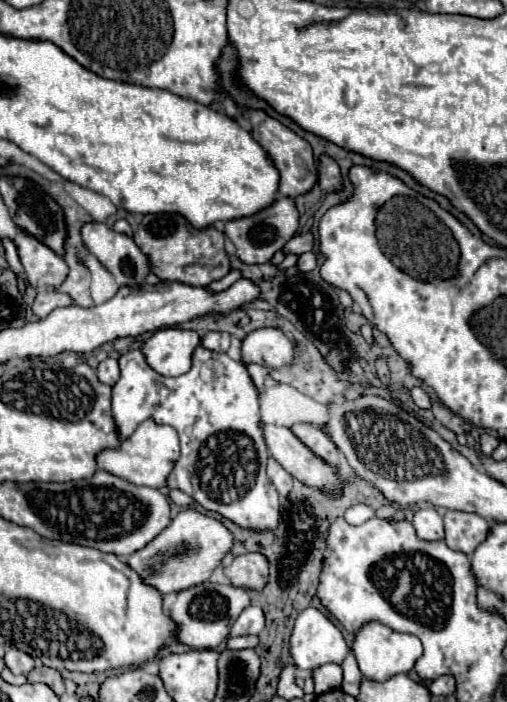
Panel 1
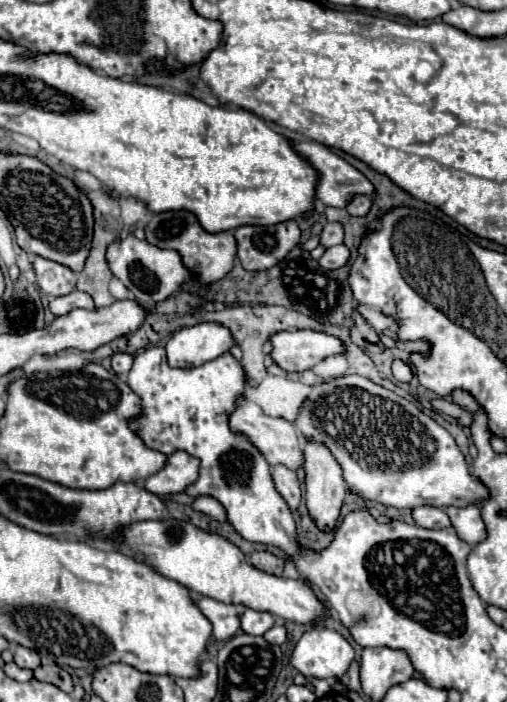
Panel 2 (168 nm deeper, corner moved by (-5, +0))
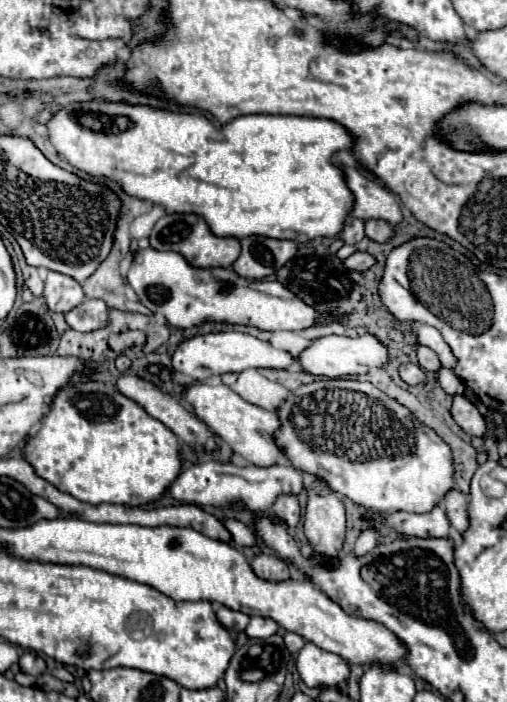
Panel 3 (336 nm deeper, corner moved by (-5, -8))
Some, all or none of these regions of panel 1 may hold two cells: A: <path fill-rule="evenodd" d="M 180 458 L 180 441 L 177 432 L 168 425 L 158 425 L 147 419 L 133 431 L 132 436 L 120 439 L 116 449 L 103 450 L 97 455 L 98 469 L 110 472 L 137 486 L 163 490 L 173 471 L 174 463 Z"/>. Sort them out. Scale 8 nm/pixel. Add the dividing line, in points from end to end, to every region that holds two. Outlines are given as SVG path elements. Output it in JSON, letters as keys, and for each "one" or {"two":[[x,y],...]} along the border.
{"A":"one"}

